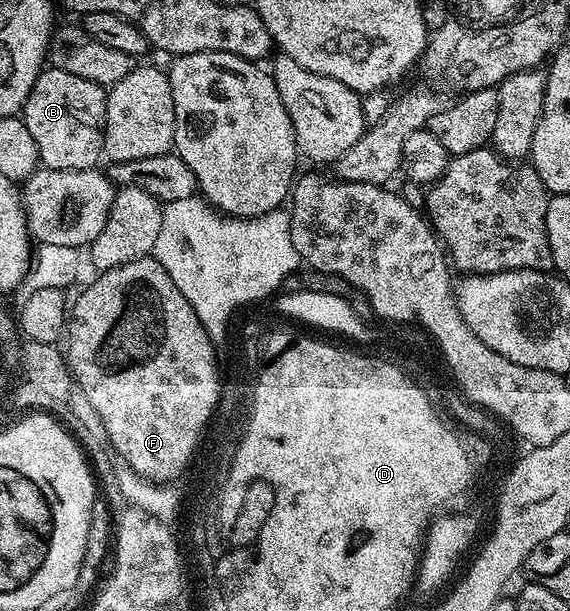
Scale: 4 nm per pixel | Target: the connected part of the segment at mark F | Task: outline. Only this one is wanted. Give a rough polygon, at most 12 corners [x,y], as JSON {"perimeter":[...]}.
{"perimeter":[[157,259],[100,272],[67,362],[116,458],[181,470],[223,375]]}

